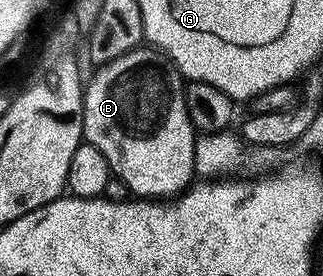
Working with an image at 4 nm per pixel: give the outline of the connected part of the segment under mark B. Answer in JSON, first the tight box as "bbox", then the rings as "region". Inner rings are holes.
{"bbox":[83,45,197,201],"region":[[[140,45],[132,51],[125,52],[123,56],[119,56],[115,60],[109,60],[103,66],[96,66],[93,72],[95,72],[95,76],[86,80],[83,93],[83,137],[86,142],[92,143],[97,149],[101,149],[101,153],[105,153],[105,161],[109,161],[112,176],[125,181],[127,190],[132,196],[152,201],[163,201],[168,197],[175,197],[186,191],[191,186],[193,176],[196,174],[194,169],[194,145],[197,132],[195,126],[191,123],[189,109],[185,105],[185,80],[179,74],[179,70],[172,65],[170,59],[163,52],[156,51],[150,45]]]}

